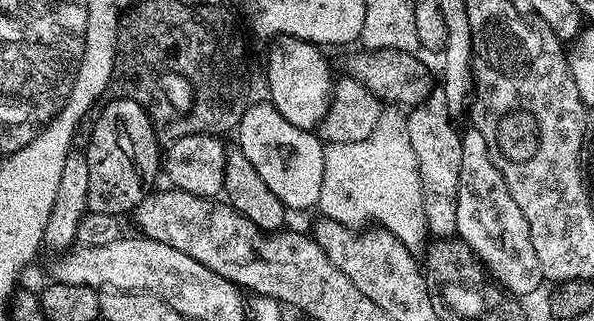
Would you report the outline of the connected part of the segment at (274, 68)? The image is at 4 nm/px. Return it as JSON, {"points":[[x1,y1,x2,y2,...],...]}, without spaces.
{"points":[[282,35,273,39,270,43,268,52,268,62,266,64,266,78,268,80,269,101,273,103,277,111,290,124,294,124,298,128,313,131,317,129,323,118,327,114,330,107,330,96,333,91,334,75,330,70,330,66,325,56,320,52,321,47,313,42,304,41,303,38,288,37]]}

